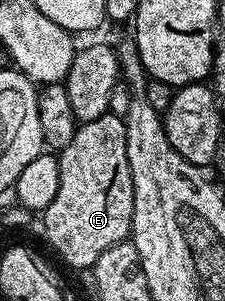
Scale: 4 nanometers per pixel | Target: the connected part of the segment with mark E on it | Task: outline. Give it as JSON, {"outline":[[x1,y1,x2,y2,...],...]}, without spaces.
{"outline":[[107,111,91,121,83,121,77,126,68,147,57,154,60,167,60,187,56,199,48,203,40,220,46,228,50,245,74,269,89,270,116,243,131,236,130,224,134,218,134,184,132,171,128,167,128,147,126,146,126,123,123,118]]}

